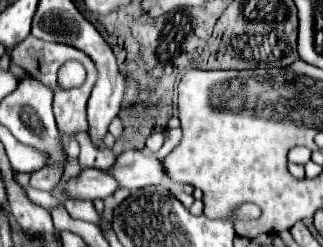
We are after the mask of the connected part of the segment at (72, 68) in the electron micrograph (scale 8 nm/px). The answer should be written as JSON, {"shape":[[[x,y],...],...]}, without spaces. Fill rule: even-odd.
{"shape":[[[67,62],[59,70],[59,84],[61,86],[81,86],[85,80],[85,68],[77,62]]]}

